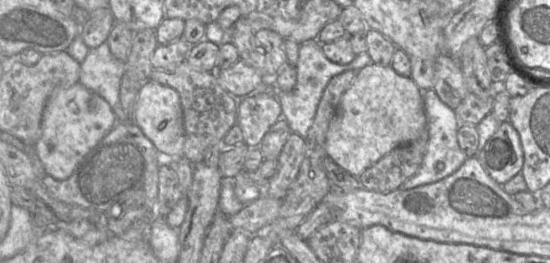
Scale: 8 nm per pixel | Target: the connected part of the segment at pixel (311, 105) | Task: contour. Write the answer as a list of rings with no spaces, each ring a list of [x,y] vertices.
[[[310,40],[300,45],[298,62],[296,64],[297,79],[295,87],[285,92],[279,90],[274,85],[274,91],[271,92],[274,96],[277,94],[278,101],[282,108],[282,118],[284,118],[291,131],[303,137],[307,137],[308,131],[314,121],[317,107],[323,95],[323,92],[329,81],[336,75],[348,70],[360,70],[372,63],[370,55],[363,52],[356,55],[355,58],[348,64],[336,64],[330,61],[323,53],[322,44],[316,40]]]

